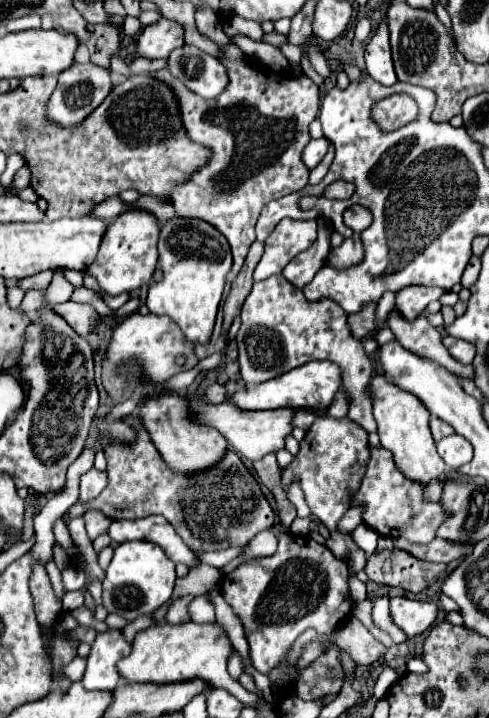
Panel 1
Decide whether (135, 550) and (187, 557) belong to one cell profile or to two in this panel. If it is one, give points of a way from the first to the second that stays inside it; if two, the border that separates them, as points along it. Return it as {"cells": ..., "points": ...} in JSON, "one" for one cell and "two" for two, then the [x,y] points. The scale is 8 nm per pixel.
{"cells":"two","points":[[115,546],[126,543],[126,541],[151,541],[159,545],[164,550],[164,553],[176,564]]}

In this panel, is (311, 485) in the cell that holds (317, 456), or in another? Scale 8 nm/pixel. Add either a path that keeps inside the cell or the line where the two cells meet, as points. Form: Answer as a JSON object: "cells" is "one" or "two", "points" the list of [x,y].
{"cells":"one","points":[[313,471]]}

